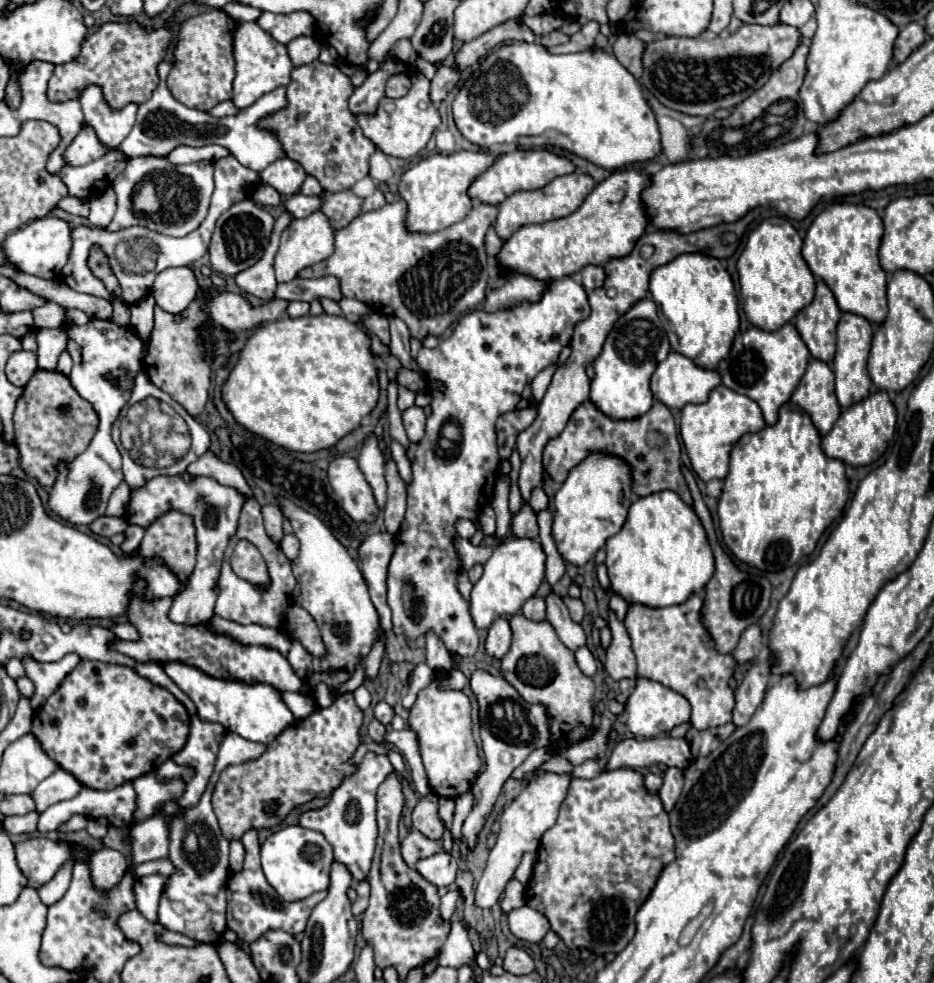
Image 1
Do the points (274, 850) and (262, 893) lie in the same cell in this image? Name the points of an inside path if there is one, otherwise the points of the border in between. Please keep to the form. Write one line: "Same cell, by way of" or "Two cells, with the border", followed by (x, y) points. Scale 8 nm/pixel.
Two cells, with the border (261, 846), (261, 865), (264, 876), (268, 880), (268, 884), (286, 902), (303, 900), (319, 891), (326, 892)

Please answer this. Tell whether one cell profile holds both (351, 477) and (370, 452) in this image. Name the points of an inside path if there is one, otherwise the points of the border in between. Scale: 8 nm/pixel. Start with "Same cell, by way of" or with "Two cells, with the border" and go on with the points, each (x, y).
Two cells, with the border (357, 460), (362, 474), (364, 474), (368, 484), (372, 487), (376, 504), (382, 510)

